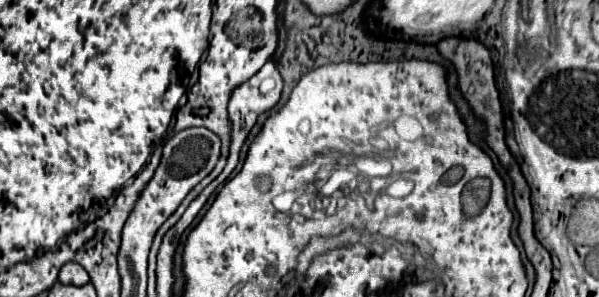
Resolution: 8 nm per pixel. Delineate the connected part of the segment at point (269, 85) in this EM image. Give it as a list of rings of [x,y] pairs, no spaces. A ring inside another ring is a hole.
[[[268,60],[264,66],[262,66],[262,70],[258,72],[258,74],[254,74],[246,84],[242,84],[242,86],[238,86],[238,90],[234,90],[234,96],[232,96],[232,100],[230,100],[230,106],[228,106],[228,114],[230,114],[230,122],[232,122],[232,126],[234,126],[234,132],[232,132],[232,146],[230,146],[230,156],[228,156],[228,164],[226,164],[226,168],[220,172],[220,176],[214,180],[214,182],[210,182],[204,190],[202,190],[202,194],[190,204],[190,212],[188,212],[188,224],[192,224],[194,222],[194,218],[198,216],[198,212],[202,210],[202,206],[206,204],[206,200],[208,200],[208,196],[232,174],[232,170],[236,168],[236,164],[238,164],[238,158],[240,158],[240,148],[242,148],[242,144],[246,142],[246,138],[248,138],[248,134],[250,134],[250,130],[252,130],[252,126],[256,124],[256,120],[258,120],[258,116],[260,114],[264,114],[264,112],[268,112],[270,108],[274,108],[276,104],[278,104],[278,100],[280,100],[280,94],[282,94],[282,76],[280,76],[280,72],[276,70],[276,66],[274,66],[274,62],[272,60]]]

